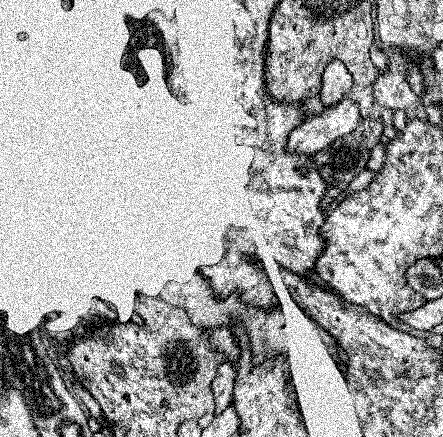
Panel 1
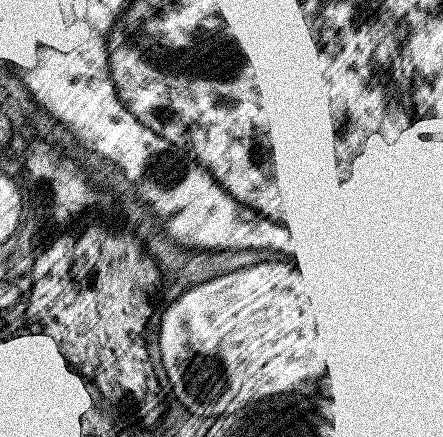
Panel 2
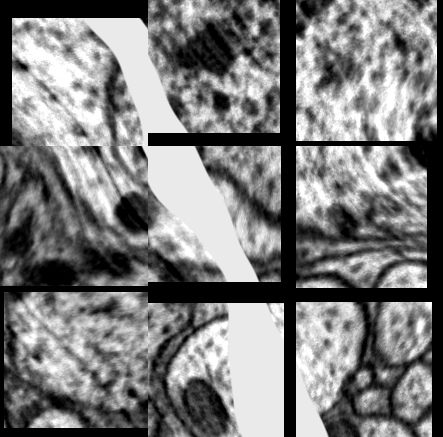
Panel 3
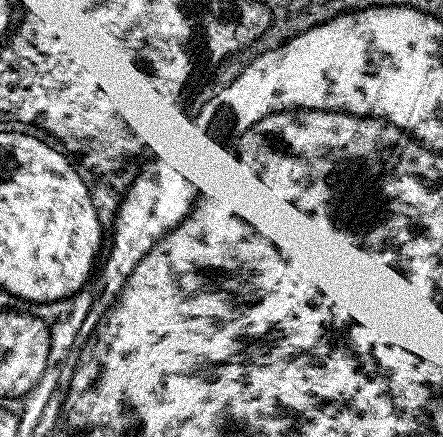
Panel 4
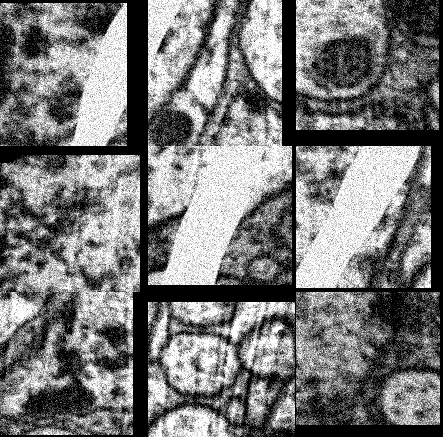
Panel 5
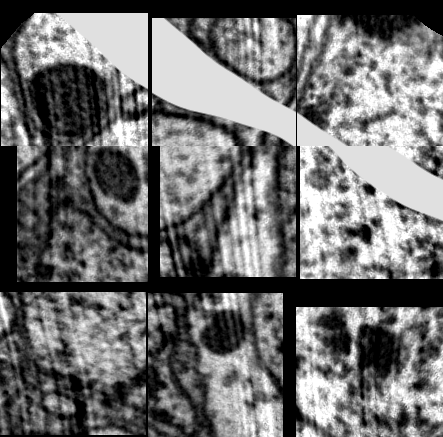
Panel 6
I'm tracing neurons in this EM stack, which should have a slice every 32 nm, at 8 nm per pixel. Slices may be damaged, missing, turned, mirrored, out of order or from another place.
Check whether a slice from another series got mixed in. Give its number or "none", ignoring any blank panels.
1

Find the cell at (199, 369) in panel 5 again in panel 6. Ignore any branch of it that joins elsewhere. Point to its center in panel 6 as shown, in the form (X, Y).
(264, 45)

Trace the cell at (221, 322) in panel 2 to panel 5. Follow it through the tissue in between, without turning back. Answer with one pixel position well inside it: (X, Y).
(310, 17)

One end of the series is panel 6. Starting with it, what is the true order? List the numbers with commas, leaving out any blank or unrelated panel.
6, 3, 4, 2, 5

